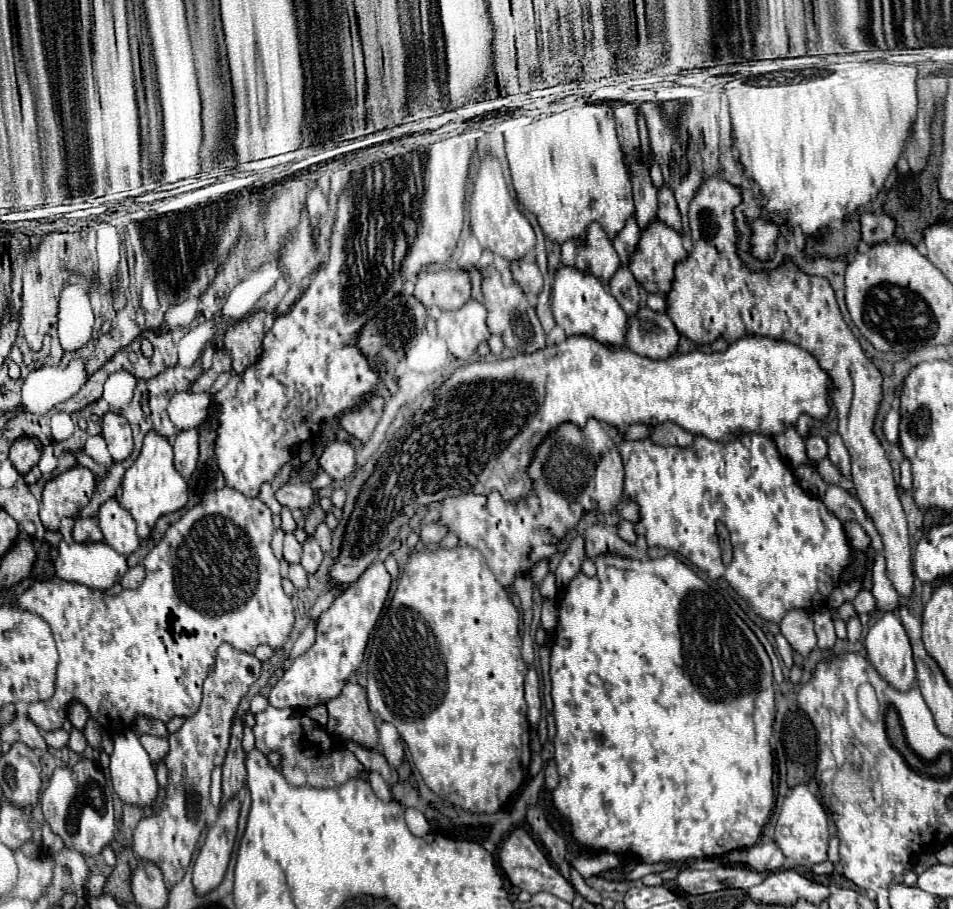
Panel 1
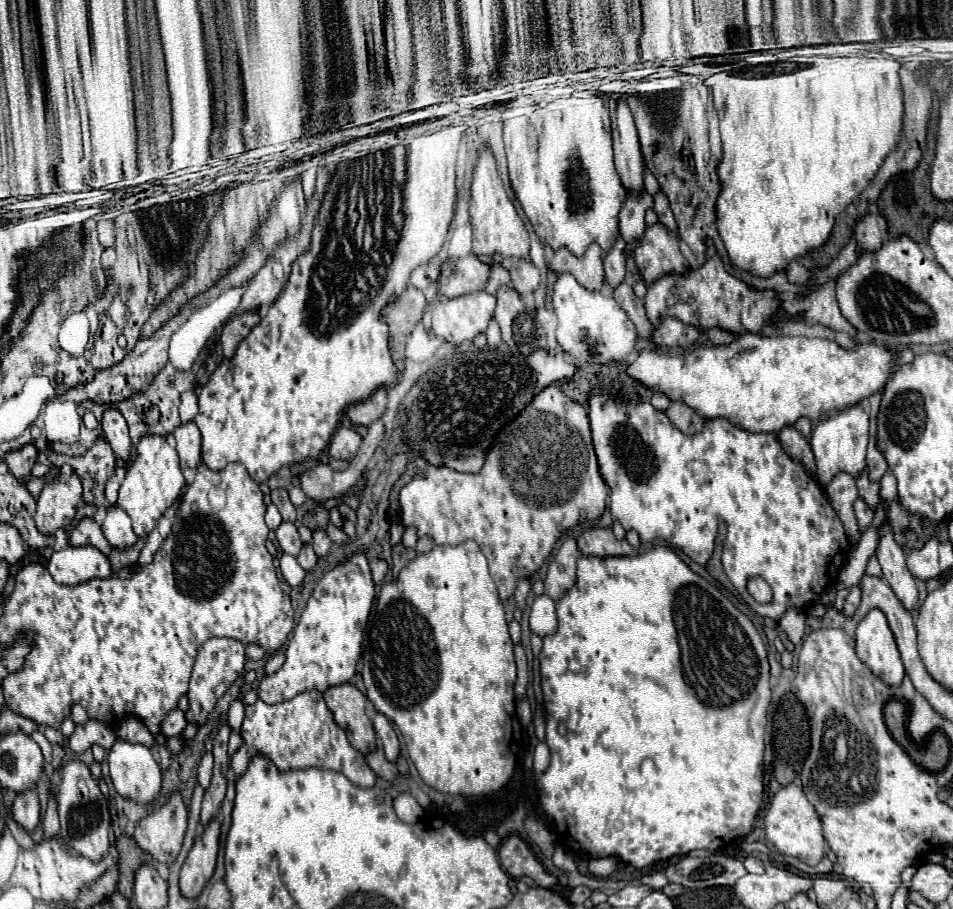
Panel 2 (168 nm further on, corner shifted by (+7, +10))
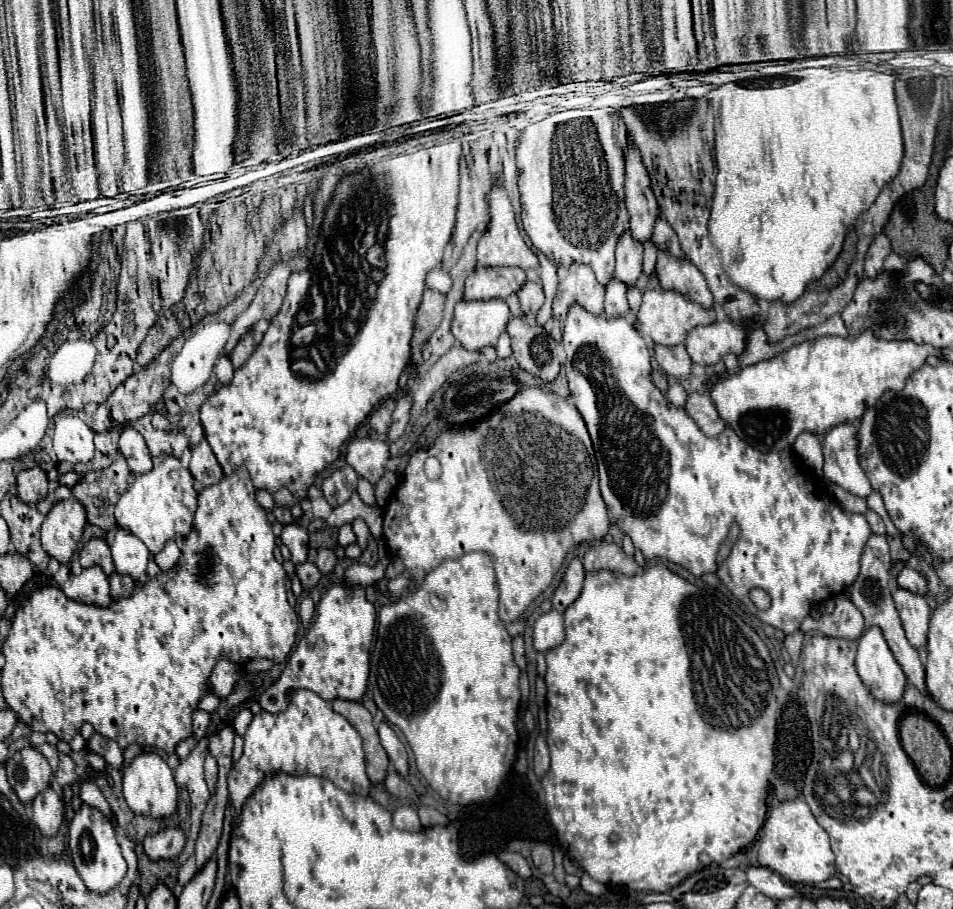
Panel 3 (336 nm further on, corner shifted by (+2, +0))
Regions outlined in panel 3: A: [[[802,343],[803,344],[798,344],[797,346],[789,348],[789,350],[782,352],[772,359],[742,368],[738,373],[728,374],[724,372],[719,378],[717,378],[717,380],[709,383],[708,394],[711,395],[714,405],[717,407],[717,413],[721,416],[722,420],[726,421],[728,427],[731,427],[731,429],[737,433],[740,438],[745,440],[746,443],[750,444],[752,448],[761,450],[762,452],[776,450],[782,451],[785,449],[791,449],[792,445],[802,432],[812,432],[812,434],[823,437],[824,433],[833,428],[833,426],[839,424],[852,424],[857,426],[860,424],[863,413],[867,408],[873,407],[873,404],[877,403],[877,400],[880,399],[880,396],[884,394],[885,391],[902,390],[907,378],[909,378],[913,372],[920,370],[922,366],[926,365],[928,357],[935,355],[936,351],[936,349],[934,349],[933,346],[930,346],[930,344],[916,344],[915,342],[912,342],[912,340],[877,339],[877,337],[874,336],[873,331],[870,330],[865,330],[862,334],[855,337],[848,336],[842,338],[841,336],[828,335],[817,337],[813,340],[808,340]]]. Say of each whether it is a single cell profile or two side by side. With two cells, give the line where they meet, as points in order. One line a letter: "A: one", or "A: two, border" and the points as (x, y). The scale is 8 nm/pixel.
A: one

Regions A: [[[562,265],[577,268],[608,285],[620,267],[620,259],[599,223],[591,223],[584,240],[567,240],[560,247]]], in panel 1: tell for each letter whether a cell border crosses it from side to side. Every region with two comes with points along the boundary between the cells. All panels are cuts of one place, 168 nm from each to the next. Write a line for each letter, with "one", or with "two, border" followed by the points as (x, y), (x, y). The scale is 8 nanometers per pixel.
A: one

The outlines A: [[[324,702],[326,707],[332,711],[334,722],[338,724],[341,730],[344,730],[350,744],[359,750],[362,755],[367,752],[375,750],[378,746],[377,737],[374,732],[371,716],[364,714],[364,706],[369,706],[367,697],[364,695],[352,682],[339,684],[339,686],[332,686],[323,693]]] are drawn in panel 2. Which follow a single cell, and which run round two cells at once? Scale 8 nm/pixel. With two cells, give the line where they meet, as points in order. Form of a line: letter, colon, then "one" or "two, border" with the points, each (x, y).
A: one

